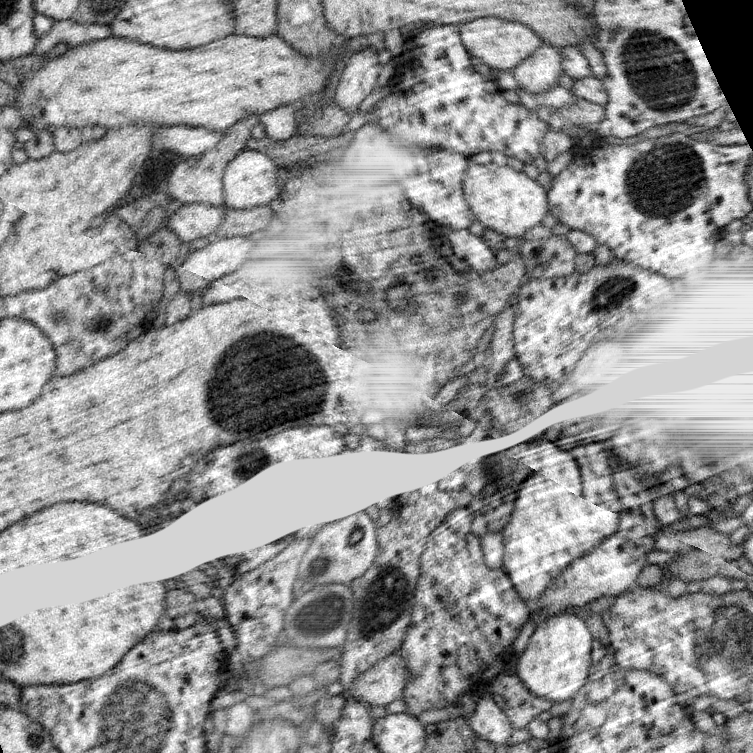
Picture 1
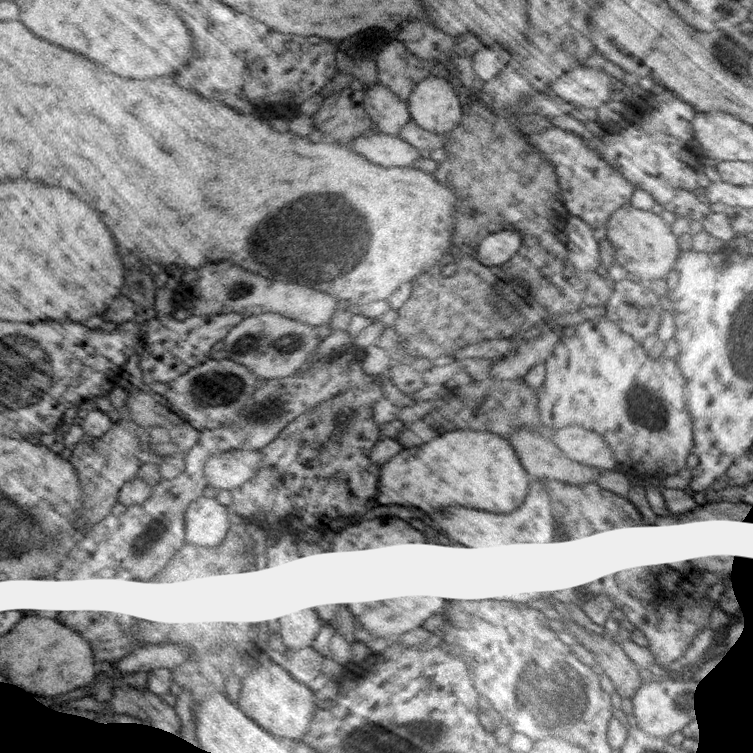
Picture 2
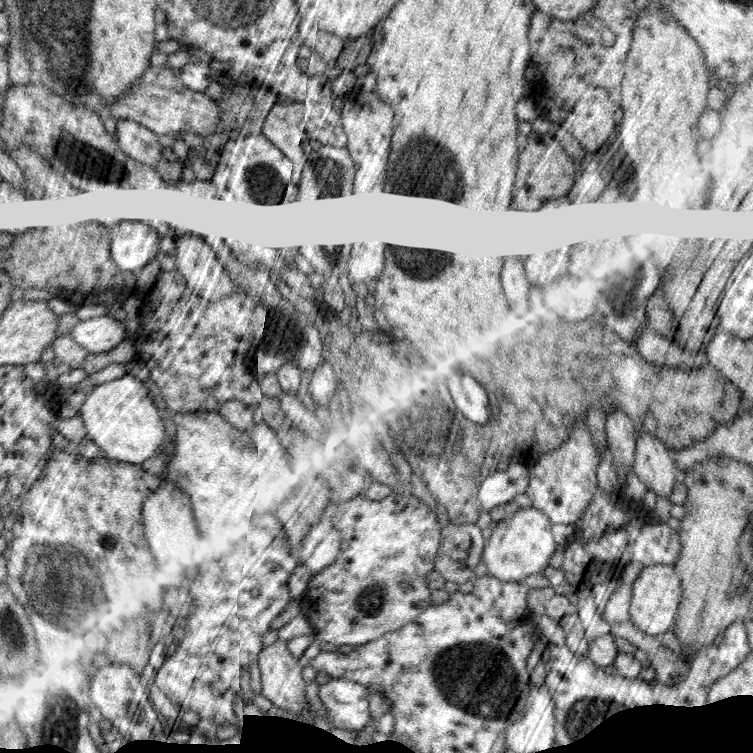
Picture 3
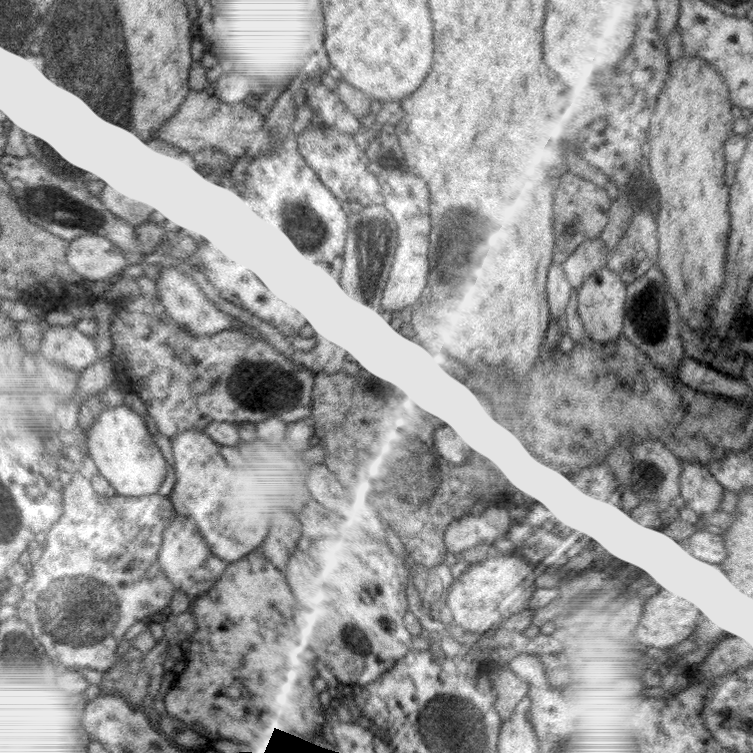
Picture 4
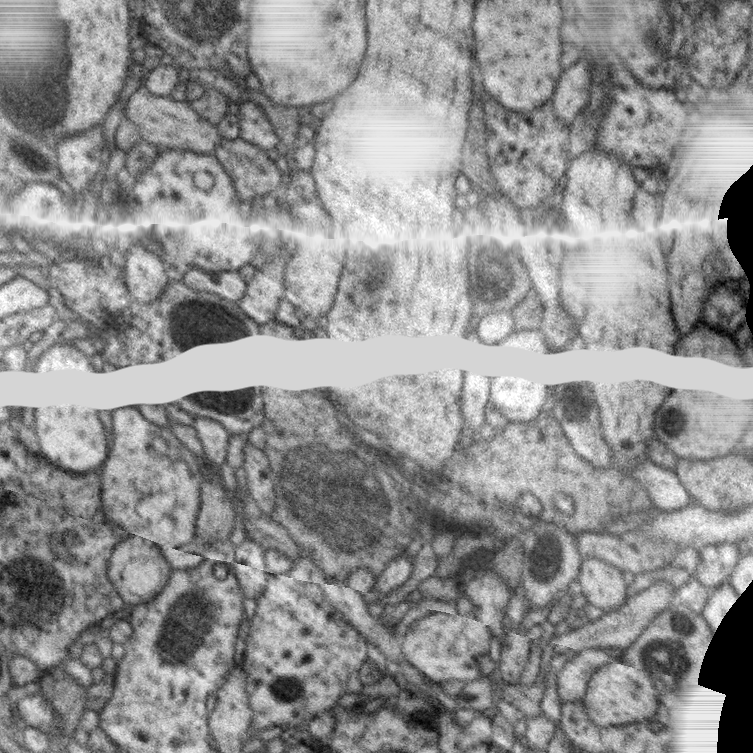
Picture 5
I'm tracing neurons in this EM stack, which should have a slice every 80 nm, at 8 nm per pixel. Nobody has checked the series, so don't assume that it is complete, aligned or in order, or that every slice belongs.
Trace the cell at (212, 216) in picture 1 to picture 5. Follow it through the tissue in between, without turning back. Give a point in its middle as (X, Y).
(496, 326)

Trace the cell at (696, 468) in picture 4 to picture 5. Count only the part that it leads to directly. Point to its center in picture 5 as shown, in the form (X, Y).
(601, 584)

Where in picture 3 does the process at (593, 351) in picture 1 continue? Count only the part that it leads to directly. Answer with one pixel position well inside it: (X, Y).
(321, 549)

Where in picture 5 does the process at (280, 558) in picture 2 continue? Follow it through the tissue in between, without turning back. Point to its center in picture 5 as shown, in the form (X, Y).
(20, 294)

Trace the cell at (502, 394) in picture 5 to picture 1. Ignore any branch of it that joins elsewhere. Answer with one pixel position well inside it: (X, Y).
(250, 181)

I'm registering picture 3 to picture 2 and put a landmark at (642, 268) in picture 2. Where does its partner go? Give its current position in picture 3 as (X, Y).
(497, 547)

